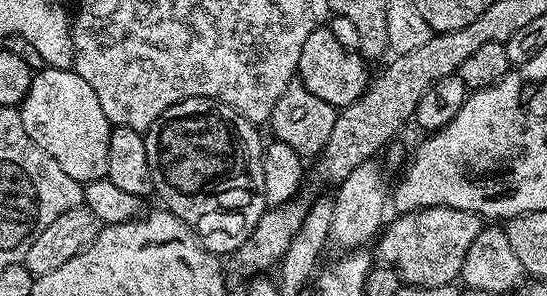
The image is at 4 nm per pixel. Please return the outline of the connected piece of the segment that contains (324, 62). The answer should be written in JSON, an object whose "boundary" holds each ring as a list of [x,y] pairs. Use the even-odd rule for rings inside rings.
{"boundary":[[[320,25],[309,33],[309,37],[305,37],[305,45],[301,45],[297,79],[305,89],[309,89],[309,93],[340,109],[352,105],[366,93],[369,84],[367,66],[368,60],[358,50],[345,49],[345,45],[340,45],[337,37],[333,37],[330,26]]]}

